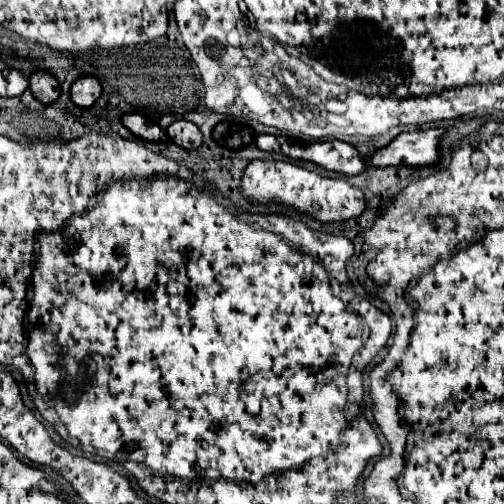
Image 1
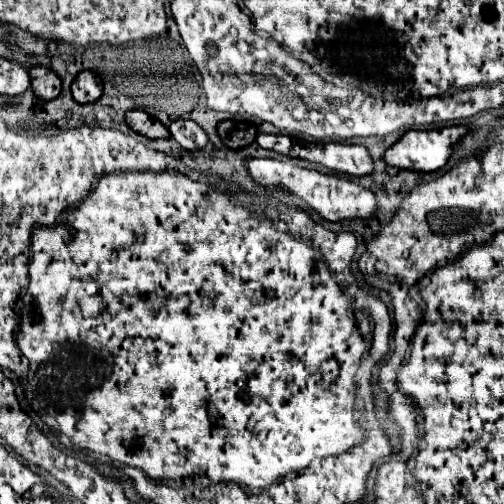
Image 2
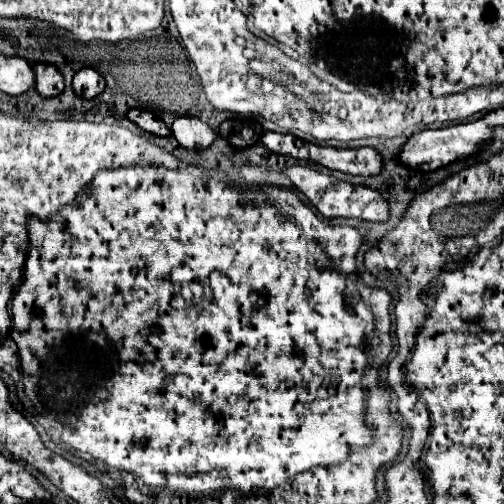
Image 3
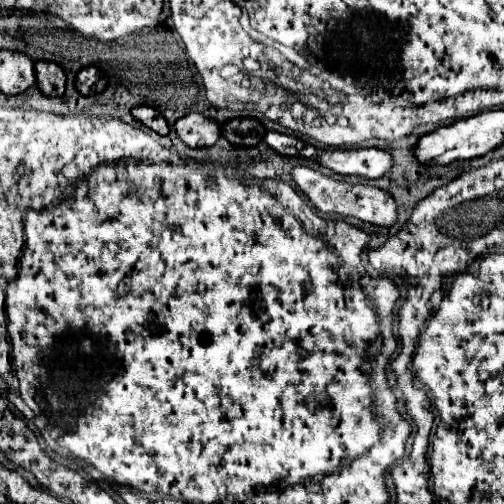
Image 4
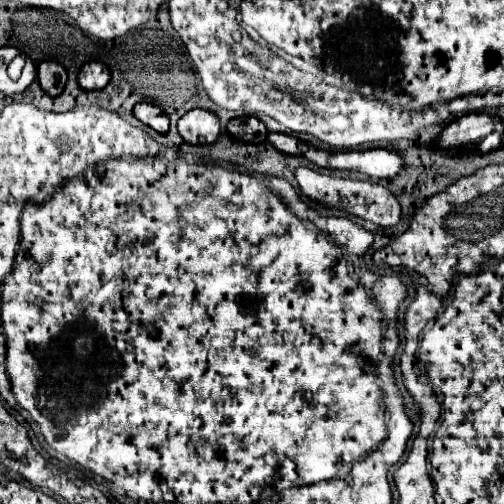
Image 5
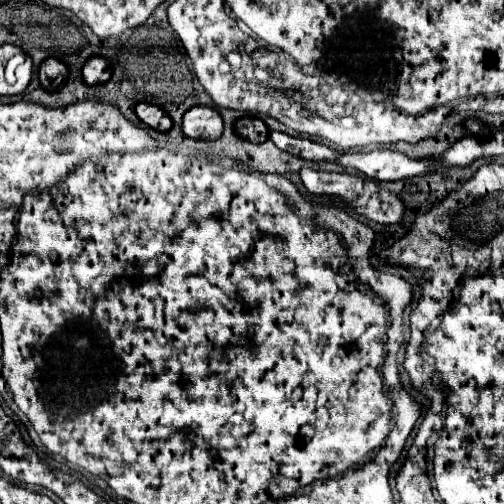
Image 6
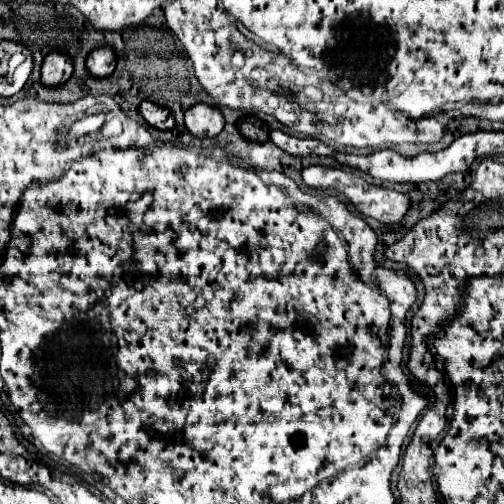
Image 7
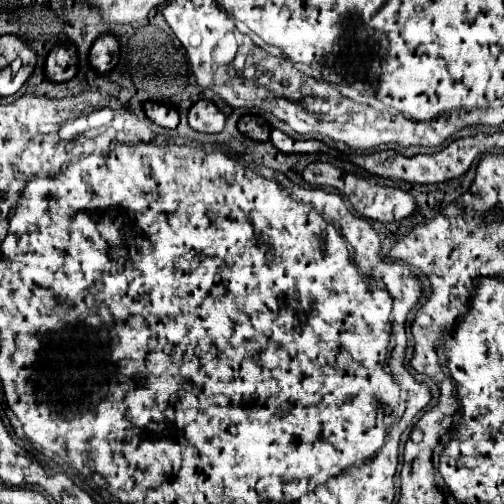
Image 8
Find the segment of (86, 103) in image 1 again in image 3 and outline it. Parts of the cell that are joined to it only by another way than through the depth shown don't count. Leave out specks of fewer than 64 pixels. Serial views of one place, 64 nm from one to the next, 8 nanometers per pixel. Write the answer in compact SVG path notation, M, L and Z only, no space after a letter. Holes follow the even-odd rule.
M82 68L74 76L74 90L82 98L96 98L98 94L102 94L104 86L106 86L104 78L94 68Z

